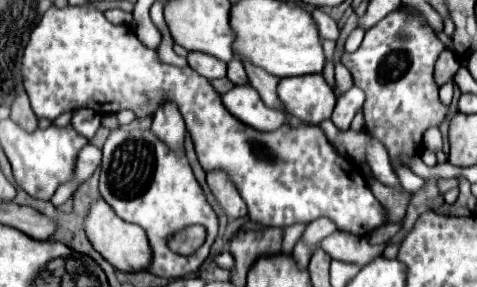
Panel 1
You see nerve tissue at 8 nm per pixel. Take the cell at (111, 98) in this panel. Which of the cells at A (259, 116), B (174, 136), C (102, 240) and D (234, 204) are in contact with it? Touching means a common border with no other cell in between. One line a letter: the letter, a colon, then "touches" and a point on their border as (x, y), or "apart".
A: touches (243, 122)
B: touches (177, 107)
C: apart
D: touches (233, 185)

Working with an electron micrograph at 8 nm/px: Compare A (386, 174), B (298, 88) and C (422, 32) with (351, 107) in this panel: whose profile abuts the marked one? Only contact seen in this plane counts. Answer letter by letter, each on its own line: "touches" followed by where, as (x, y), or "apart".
A: touches (337, 126)
B: touches (334, 106)
C: touches (363, 91)

